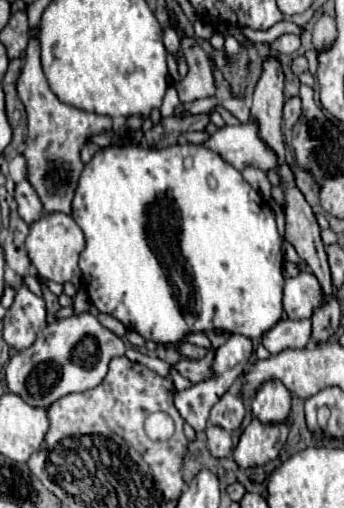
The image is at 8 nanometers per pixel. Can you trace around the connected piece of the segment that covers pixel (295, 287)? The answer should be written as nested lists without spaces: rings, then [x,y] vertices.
[[[301,271],[297,277],[289,277],[285,281],[283,309],[289,319],[311,317],[313,309],[319,307],[321,301],[321,287],[311,271]]]

